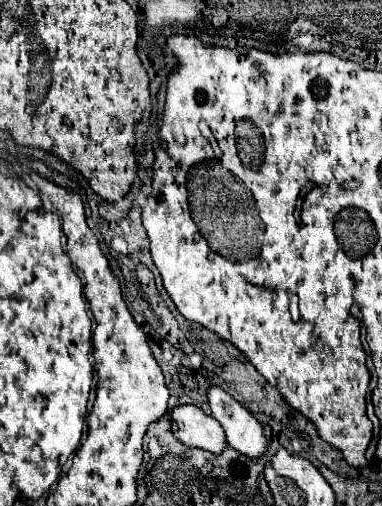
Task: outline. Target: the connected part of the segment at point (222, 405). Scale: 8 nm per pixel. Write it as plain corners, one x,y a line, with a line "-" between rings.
221,386
207,388
207,402
213,418
225,430
227,442
249,458
259,458
265,452
265,434
261,424
251,412
247,412
235,398
231,398

